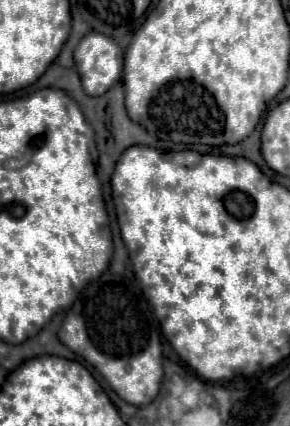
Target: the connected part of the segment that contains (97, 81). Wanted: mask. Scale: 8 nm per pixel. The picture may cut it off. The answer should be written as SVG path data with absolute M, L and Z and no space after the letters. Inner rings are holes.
M89 32L77 44L73 58L83 90L89 96L105 94L121 78L123 50L109 36Z

